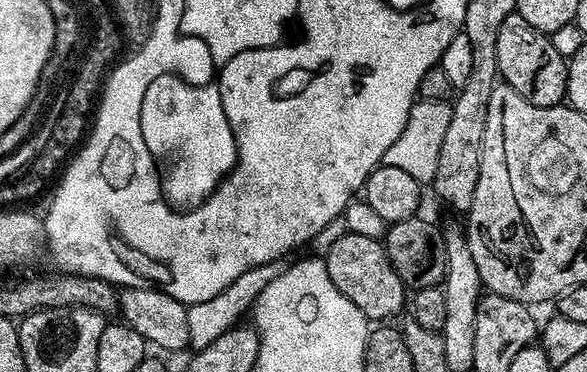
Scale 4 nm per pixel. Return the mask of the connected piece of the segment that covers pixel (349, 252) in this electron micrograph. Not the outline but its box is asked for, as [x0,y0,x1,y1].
[323,233,406,321]

